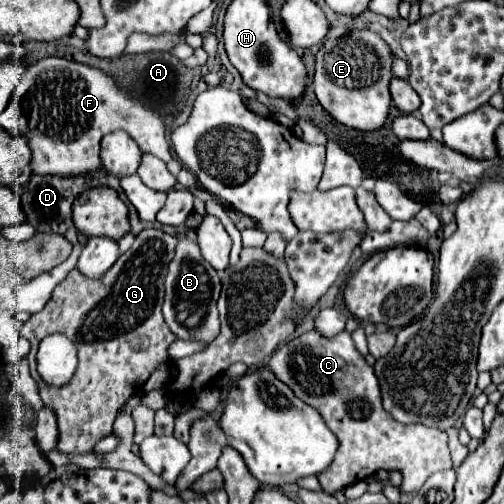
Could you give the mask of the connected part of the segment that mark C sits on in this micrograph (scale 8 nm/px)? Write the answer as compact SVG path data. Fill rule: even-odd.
M314 330L304 332L280 346L270 358L268 368L278 380L292 388L300 400L320 412L340 442L330 468L318 474L324 492L332 494L382 468L386 472L398 470L402 474L400 492L412 494L420 490L428 476L448 468L450 452L446 432L420 424L400 424L384 412L374 368L360 356L348 332L342 332L332 340L322 338Z

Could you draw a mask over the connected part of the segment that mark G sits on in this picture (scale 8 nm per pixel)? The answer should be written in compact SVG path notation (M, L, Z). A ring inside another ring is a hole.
M156 228L142 230L136 236L130 250L126 250L102 278L98 278L98 280L84 278L84 274L80 274L80 270L74 268L68 274L68 278L64 278L64 282L60 282L54 288L48 304L40 312L30 316L30 320L20 330L22 336L32 344L28 362L30 362L30 374L40 388L40 398L42 398L44 406L54 410L54 414L58 418L58 446L56 446L58 452L62 452L62 454L92 452L96 442L100 442L100 438L106 438L108 434L112 434L112 424L116 420L116 414L124 406L124 402L132 394L142 390L148 376L160 364L168 362L168 348L176 340L176 336L168 330L160 308L162 308L162 298L164 298L164 288L162 288L164 276L166 276L168 264L174 256L174 246L176 246L174 236L170 236L162 230L156 230ZM54 332L64 334L78 348L78 370L76 370L76 376L74 376L72 384L68 386L68 390L46 390L46 386L40 386L40 376L36 372L34 356L36 356L38 344L44 336L54 334Z

